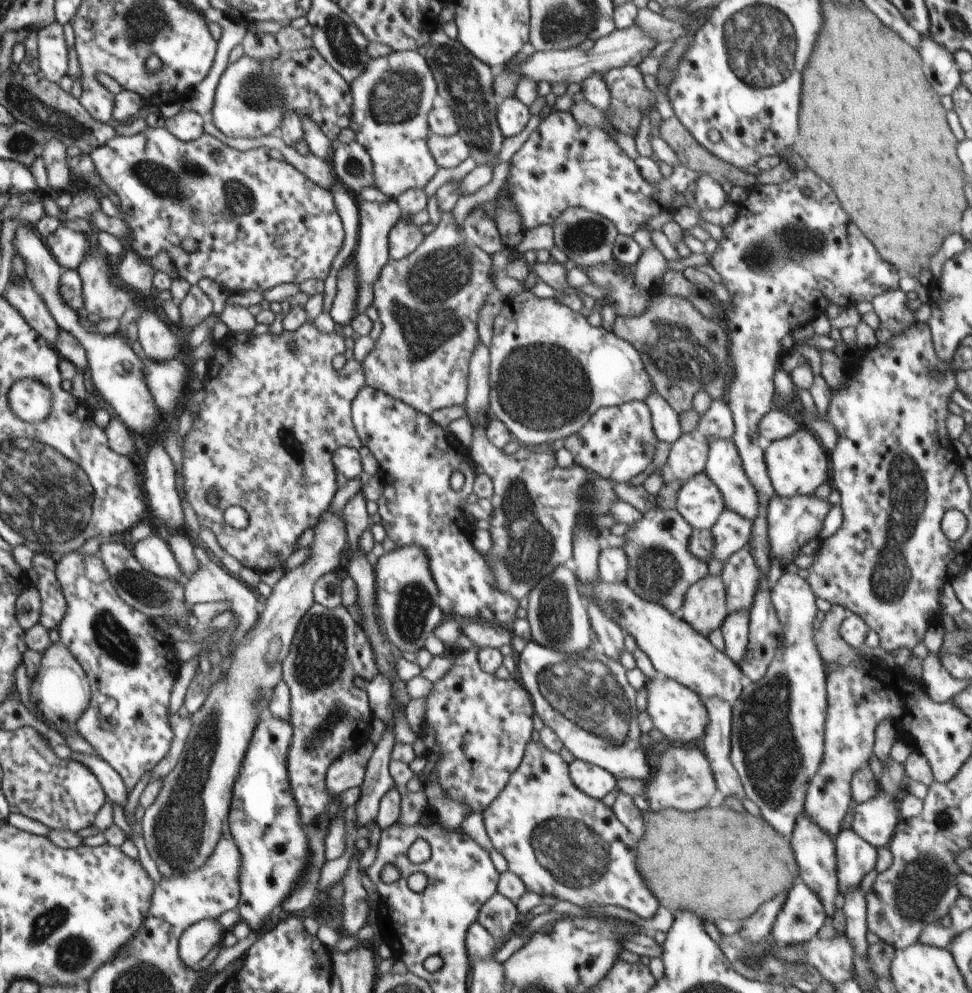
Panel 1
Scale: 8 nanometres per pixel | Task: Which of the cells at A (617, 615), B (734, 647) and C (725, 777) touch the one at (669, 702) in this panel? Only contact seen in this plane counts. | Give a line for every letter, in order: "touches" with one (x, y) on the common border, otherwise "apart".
A: touches (682, 684)
B: apart
C: touches (707, 715)

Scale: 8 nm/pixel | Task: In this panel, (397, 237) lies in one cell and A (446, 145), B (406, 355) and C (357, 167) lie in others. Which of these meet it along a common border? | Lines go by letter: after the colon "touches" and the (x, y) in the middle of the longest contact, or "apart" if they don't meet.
A: apart
B: touches (409, 253)
C: apart

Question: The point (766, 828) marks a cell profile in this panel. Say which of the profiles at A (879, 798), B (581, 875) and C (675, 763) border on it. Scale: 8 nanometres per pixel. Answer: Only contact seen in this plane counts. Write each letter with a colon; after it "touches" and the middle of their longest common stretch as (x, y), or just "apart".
A: apart
B: touches (643, 876)
C: touches (679, 809)

